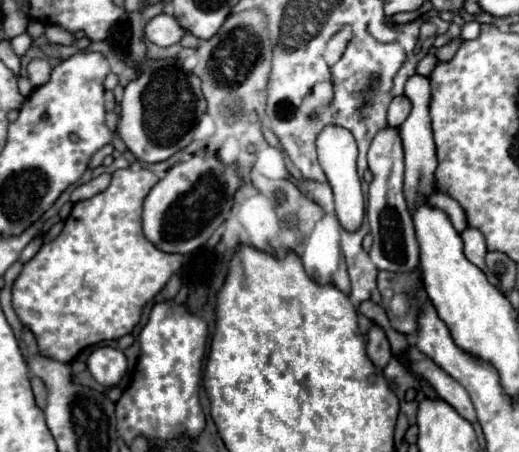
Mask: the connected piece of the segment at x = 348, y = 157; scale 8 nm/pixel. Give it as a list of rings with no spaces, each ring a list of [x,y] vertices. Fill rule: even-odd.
[[[326,127],[318,139],[316,139],[316,147],[318,147],[318,161],[328,177],[328,183],[334,191],[334,201],[336,201],[336,215],[338,221],[344,229],[358,229],[364,217],[364,199],[362,199],[362,189],[360,189],[360,179],[356,173],[356,141],[352,137],[352,133],[348,129],[342,127]]]

